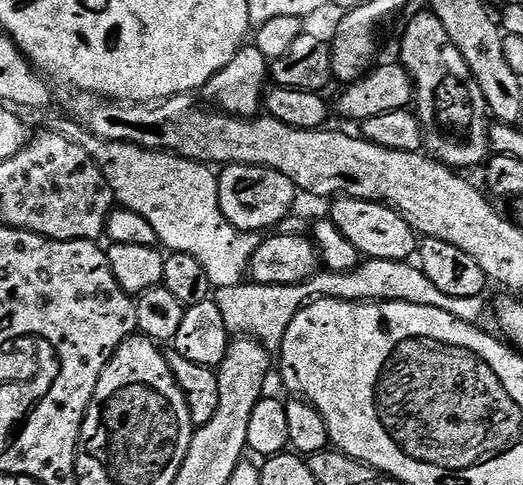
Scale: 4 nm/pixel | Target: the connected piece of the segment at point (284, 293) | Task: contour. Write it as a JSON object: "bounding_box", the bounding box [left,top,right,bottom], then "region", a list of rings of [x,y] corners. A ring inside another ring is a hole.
{"bounding_box":[214,259,484,351],"region":[[[364,259],[354,266],[352,270],[341,273],[320,271],[309,281],[303,281],[297,285],[257,285],[255,283],[241,283],[234,287],[222,287],[215,290],[214,300],[218,311],[222,311],[222,320],[226,322],[229,334],[255,337],[261,345],[265,345],[270,351],[279,350],[282,339],[286,335],[286,327],[290,327],[290,319],[298,315],[298,311],[304,308],[310,301],[318,297],[329,297],[339,301],[405,301],[406,303],[418,303],[418,307],[438,307],[438,311],[450,311],[463,321],[479,322],[480,316],[484,313],[483,296],[471,297],[470,299],[454,299],[438,291],[430,279],[411,260],[395,261],[394,259]]]}

